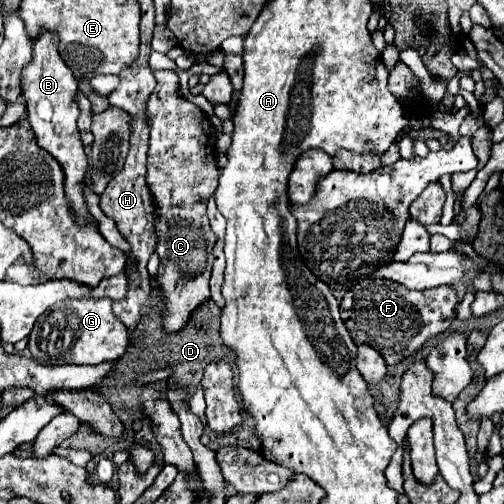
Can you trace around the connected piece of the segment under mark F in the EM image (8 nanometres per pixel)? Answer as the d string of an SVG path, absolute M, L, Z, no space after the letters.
M362 280L348 290L340 302L342 320L352 332L356 344L370 344L376 348L386 364L396 364L412 352L420 350L426 340L450 328L456 306L456 292L452 286L430 288L428 292L408 290L392 280Z

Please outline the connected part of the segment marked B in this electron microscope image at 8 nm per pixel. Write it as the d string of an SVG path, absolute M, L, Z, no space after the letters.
M44 32L32 46L32 62L22 72L22 96L28 106L28 122L34 130L36 142L40 148L50 152L56 160L60 160L64 174L66 174L66 198L78 218L80 224L94 222L94 218L88 214L82 188L84 174L88 170L88 158L84 154L84 146L80 142L80 132L76 128L76 120L80 116L80 110L76 102L72 100L78 92L78 84L70 72L70 68L64 64L60 52L58 52L58 36L52 32Z

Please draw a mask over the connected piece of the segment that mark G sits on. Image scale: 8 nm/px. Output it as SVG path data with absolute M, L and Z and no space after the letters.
M66 300L40 314L30 332L28 350L40 364L100 364L118 360L128 344L130 334L112 312L112 300Z

